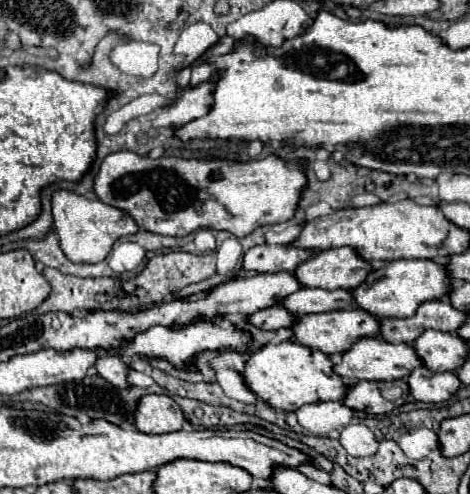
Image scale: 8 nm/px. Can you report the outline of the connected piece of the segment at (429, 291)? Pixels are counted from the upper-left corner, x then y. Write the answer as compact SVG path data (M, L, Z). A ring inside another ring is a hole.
M393 260L373 270L359 286L351 290L355 306L375 318L409 318L425 300L437 300L449 290L445 268L433 260Z

